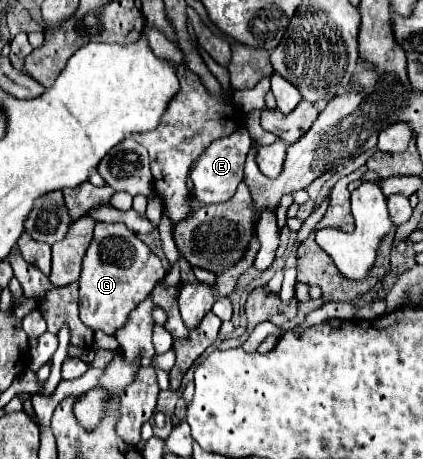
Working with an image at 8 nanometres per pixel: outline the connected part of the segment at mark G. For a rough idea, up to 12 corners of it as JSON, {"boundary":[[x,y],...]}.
{"boundary":[[96,223],[80,319],[114,335],[166,275],[124,223]]}

